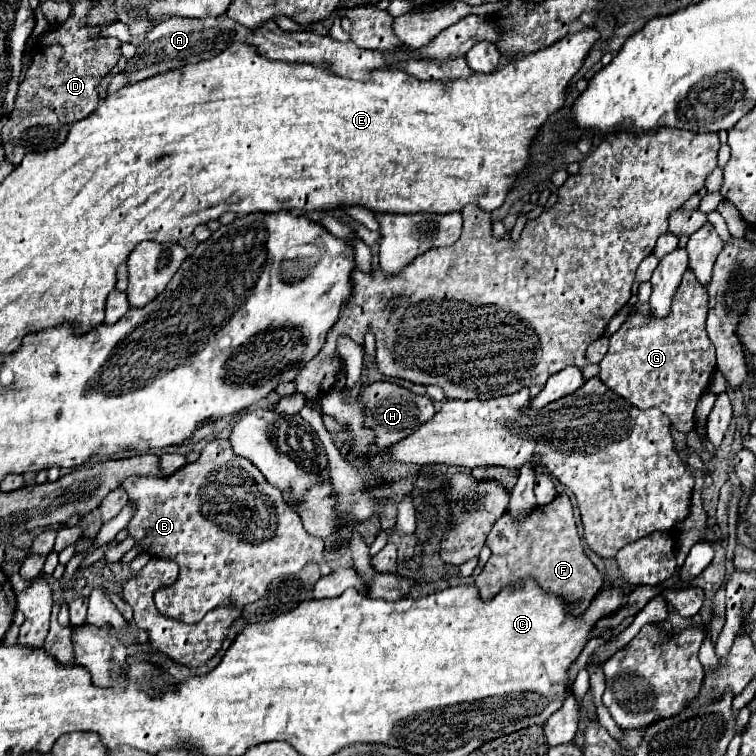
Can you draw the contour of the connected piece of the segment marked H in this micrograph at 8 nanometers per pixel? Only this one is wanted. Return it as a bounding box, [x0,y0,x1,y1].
[362,382,436,446]

